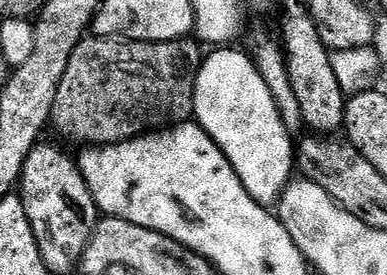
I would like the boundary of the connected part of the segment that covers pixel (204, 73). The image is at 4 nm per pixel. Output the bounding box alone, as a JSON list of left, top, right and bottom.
[193,45,295,205]

